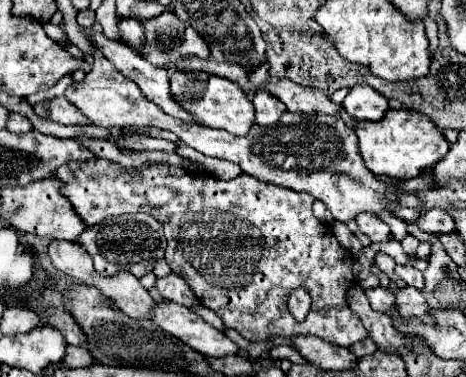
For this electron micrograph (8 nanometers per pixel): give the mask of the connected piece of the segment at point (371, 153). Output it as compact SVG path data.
M390 109L380 121L358 121L356 135L366 167L374 175L388 175L394 179L412 179L414 175L422 175L422 171L432 169L434 163L444 159L450 149L450 143L438 127L434 127L434 123L430 123L430 119L420 111L410 109Z

